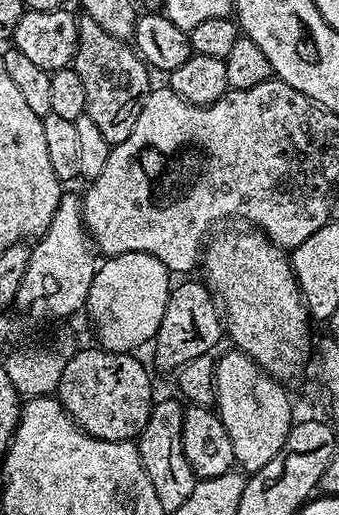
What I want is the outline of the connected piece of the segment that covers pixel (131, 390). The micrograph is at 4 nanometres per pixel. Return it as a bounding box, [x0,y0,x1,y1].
[55,348,154,441]

